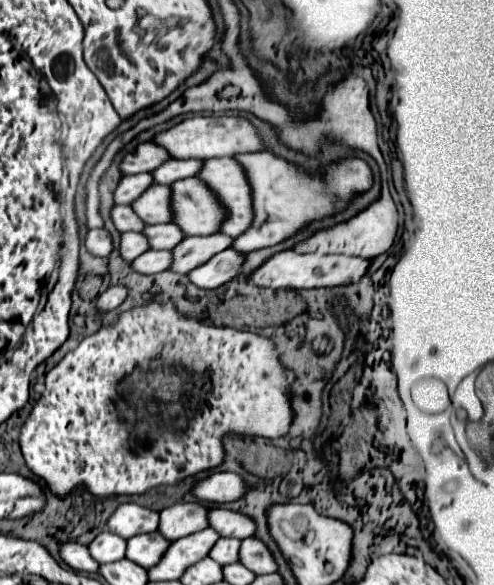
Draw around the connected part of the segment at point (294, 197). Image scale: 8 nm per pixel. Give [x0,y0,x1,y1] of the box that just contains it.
[232,153,372,253]

